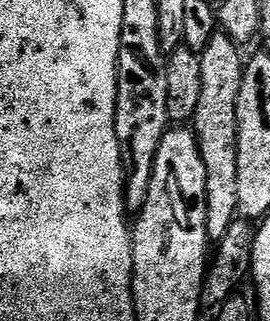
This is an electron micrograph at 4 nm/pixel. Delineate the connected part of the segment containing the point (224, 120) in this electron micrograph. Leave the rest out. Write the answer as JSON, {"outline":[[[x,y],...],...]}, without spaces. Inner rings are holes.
{"outline":[[[216,34],[210,38],[209,45],[200,53],[202,62],[202,99],[198,101],[196,116],[191,129],[196,134],[196,145],[202,154],[202,166],[206,166],[206,226],[208,239],[218,242],[226,238],[226,230],[238,218],[238,90],[242,86],[245,57],[240,57],[241,45],[228,36]]]}

